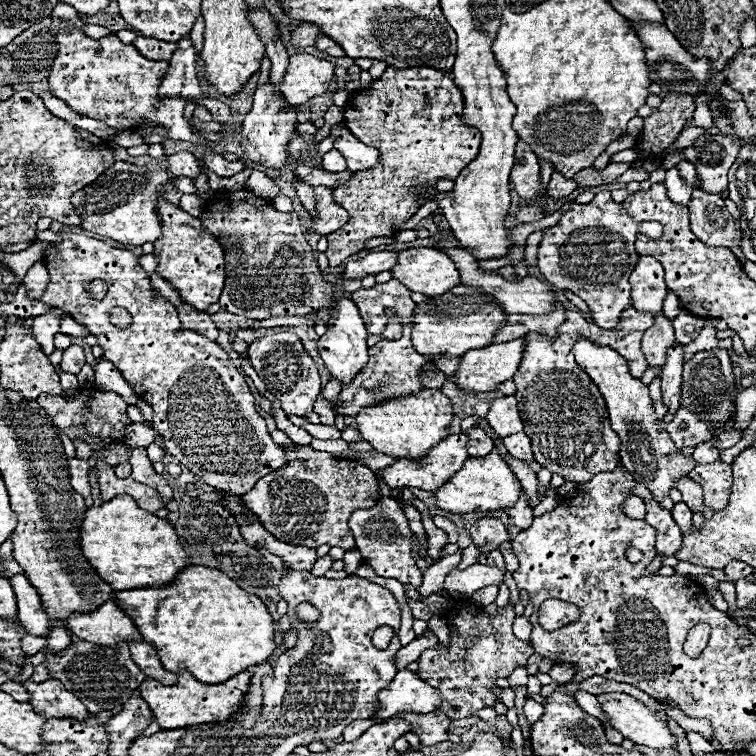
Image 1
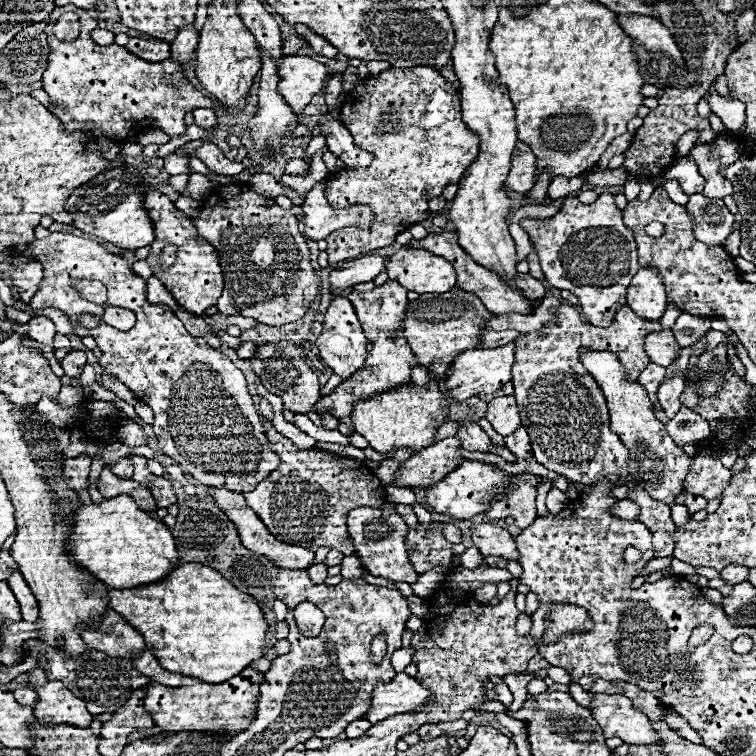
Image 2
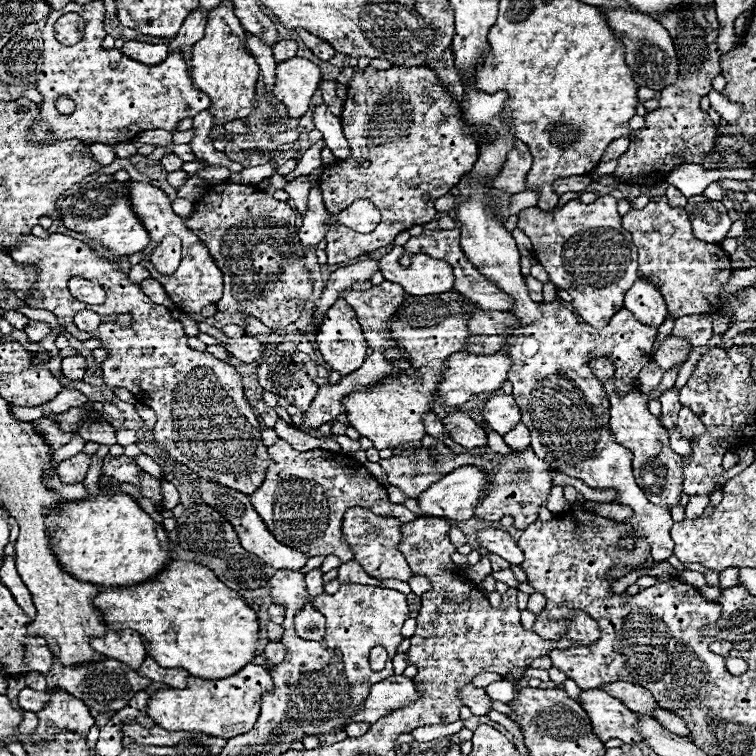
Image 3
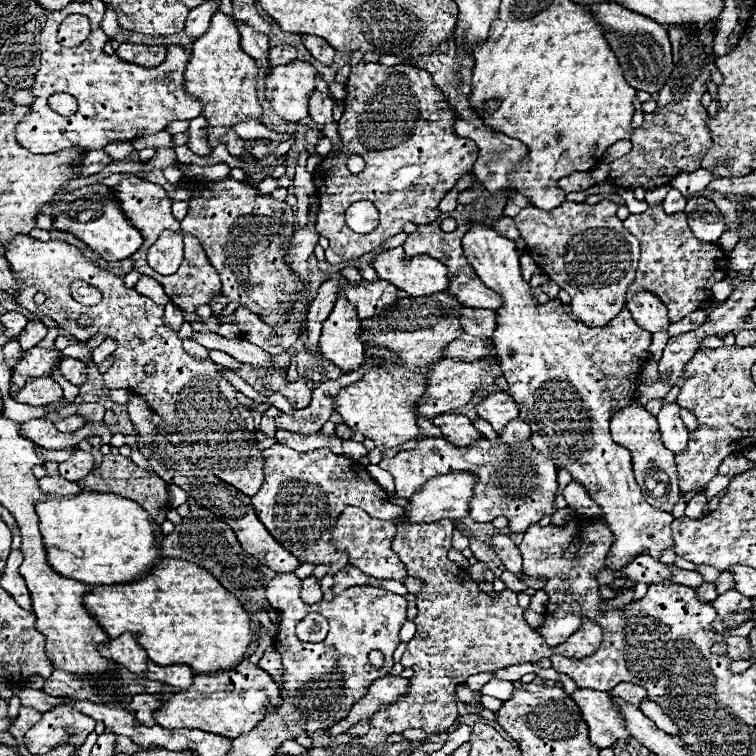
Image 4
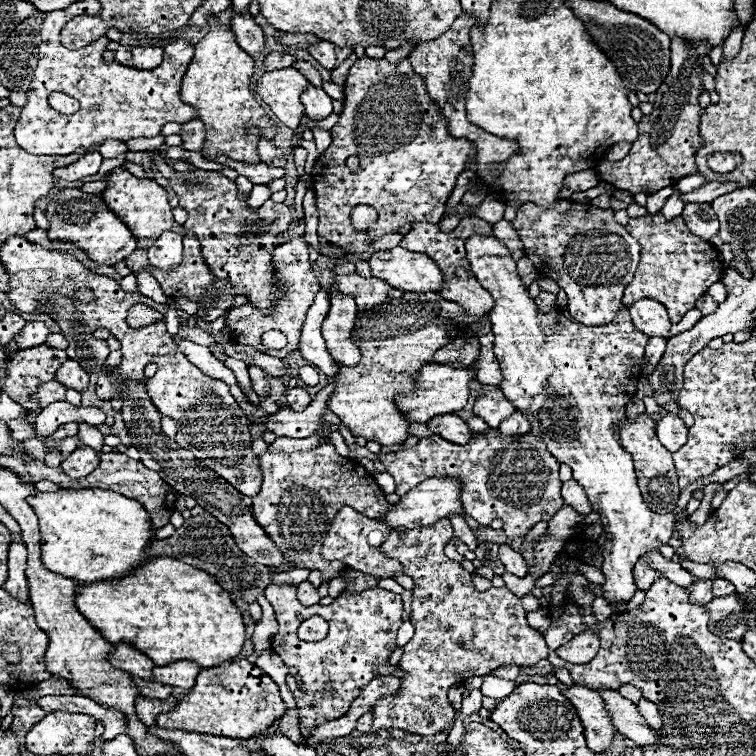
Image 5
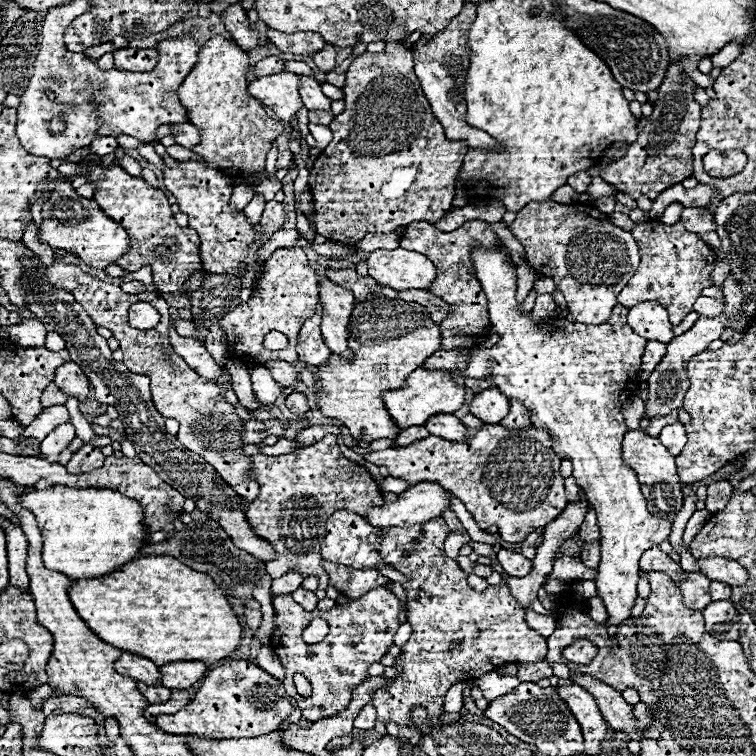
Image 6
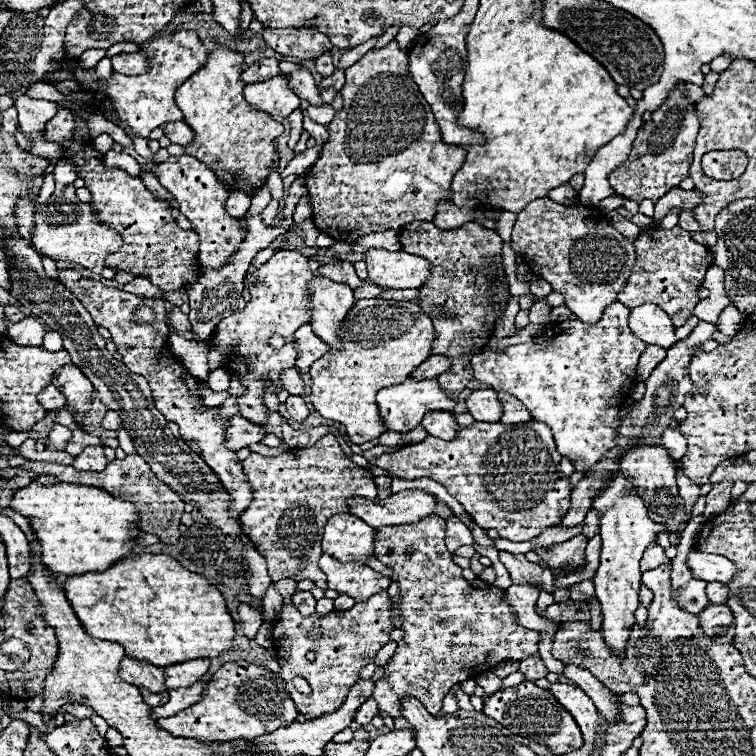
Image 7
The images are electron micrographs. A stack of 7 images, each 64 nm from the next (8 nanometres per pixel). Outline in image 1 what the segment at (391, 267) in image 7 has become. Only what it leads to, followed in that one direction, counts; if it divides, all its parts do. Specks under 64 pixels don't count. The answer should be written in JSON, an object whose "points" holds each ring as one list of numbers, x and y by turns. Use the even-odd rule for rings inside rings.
{"points":[[408,248,400,252,400,262,392,268,392,276,408,290,426,296,440,296,460,284,456,264,436,248]]}

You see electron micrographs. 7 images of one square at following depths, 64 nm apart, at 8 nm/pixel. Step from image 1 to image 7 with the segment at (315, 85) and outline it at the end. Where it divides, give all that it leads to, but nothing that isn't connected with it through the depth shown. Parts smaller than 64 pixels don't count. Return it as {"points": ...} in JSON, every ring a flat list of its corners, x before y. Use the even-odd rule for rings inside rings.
{"points":[[278,74,264,82,248,84,244,90,244,98,252,106,282,118,300,108,300,98,294,94,292,88,288,88,288,78,284,74]]}

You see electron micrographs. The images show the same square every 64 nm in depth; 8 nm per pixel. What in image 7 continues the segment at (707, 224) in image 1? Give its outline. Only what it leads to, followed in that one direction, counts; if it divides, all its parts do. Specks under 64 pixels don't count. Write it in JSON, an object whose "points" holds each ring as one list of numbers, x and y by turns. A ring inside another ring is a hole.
{"points":[[682,210,682,212,680,212,680,222,678,222,678,226,684,228,684,230,688,230,688,232,700,232,700,230,702,230,702,226,696,222,692,210]]}

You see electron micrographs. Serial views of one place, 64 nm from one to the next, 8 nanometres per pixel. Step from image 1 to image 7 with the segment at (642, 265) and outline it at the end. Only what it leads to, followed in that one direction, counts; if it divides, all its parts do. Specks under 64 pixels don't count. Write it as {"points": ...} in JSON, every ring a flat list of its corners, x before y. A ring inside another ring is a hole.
{"points":[[640,304,630,310,630,328,646,344,656,344,662,348,676,342,674,326,668,314,656,304]]}

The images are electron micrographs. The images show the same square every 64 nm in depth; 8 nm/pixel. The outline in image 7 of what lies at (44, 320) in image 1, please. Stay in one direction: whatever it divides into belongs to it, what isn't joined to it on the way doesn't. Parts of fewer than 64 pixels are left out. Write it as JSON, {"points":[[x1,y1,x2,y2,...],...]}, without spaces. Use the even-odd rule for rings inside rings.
{"points":[[28,316,28,318,24,318,24,320,16,322,16,324,8,324,6,334,18,346,42,346,46,330,36,318]]}

